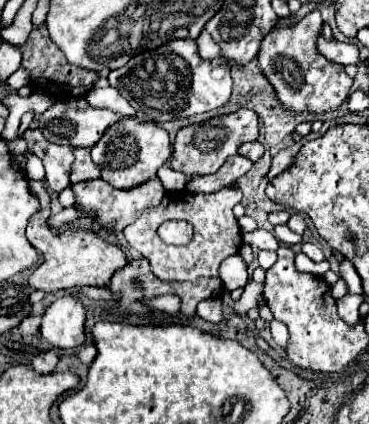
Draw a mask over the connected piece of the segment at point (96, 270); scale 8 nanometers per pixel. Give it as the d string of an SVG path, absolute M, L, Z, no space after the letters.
M30 180L30 190L38 196L40 200L40 214L36 214L36 218L32 218L32 222L28 224L26 236L30 240L30 244L42 252L44 262L32 272L30 276L30 286L36 290L44 290L44 292L58 292L58 290L68 290L68 288L82 288L82 286L106 286L112 278L112 274L118 268L126 266L126 254L116 246L106 242L102 236L98 236L92 230L82 230L82 228L74 228L74 230L52 230L48 226L48 218L50 218L50 196L48 190L44 186L44 182L36 182Z

